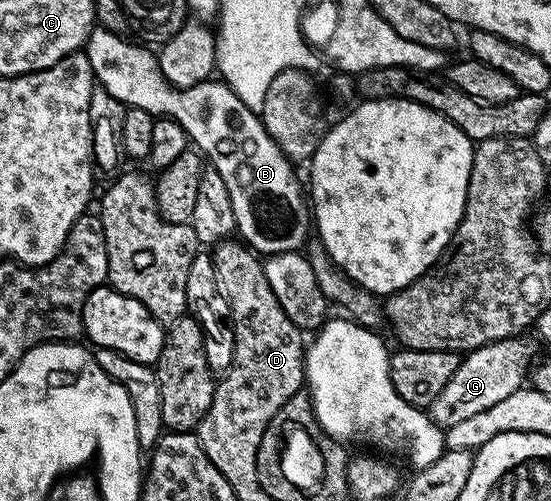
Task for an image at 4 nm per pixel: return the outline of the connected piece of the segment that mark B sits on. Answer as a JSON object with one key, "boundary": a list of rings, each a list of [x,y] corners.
{"boundary":[[[98,27],[92,29],[87,37],[85,52],[98,88],[109,91],[109,95],[113,95],[113,99],[117,99],[125,107],[149,111],[156,118],[171,118],[184,128],[188,142],[206,158],[210,168],[217,170],[221,179],[225,179],[225,187],[229,187],[229,199],[233,199],[238,236],[256,254],[271,257],[281,252],[300,252],[309,240],[307,232],[312,232],[313,229],[309,197],[305,192],[304,182],[302,185],[295,174],[296,166],[281,151],[281,147],[273,143],[269,131],[265,131],[260,114],[245,107],[245,103],[237,99],[234,91],[219,79],[208,79],[184,89],[170,85],[161,71],[158,56],[154,52],[150,53],[146,44],[134,45],[127,39],[124,34]]]}

